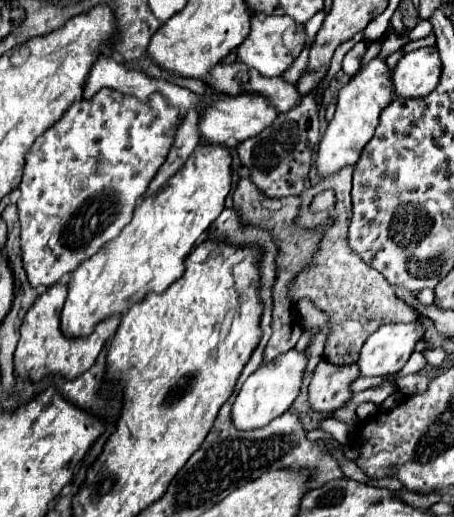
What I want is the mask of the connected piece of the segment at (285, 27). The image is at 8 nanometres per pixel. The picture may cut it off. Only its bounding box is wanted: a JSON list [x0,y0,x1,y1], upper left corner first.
[237,16,305,76]

